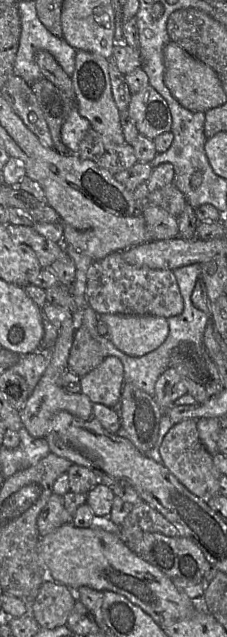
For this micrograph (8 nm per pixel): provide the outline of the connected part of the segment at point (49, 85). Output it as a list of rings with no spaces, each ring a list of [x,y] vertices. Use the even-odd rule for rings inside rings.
[[[45,77],[30,84],[38,104],[47,122],[54,149],[62,155],[78,155],[69,150],[61,139],[61,130],[71,109],[74,99],[69,99],[64,92]]]

